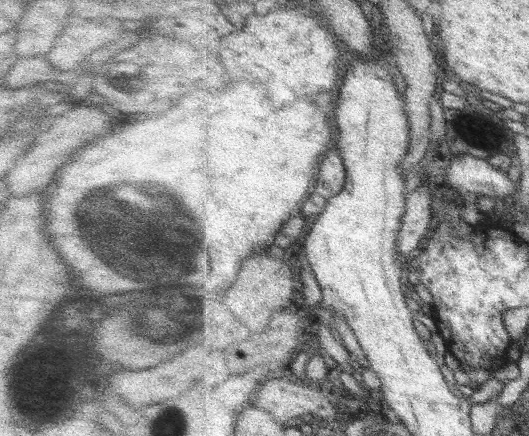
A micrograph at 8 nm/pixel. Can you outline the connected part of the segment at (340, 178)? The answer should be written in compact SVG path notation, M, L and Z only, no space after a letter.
M331 150L323 159L322 167L319 168L319 182L316 192L330 199L337 196L347 185L347 167L341 153Z

